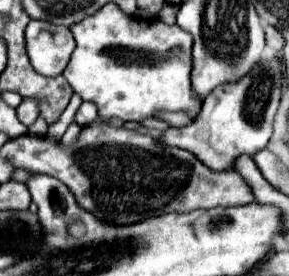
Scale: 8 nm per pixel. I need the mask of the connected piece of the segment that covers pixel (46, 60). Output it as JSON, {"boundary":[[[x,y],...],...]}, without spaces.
{"boundary":[[[31,20],[27,24],[25,40],[33,68],[45,76],[61,74],[75,48],[69,28],[43,20]]]}

